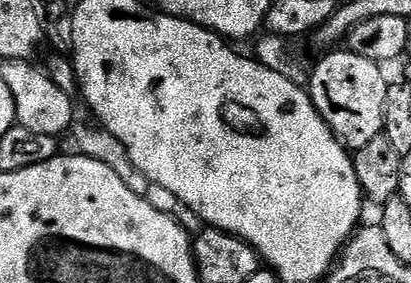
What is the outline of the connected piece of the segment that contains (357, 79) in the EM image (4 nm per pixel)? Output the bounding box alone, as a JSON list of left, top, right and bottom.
[311,49,389,152]

